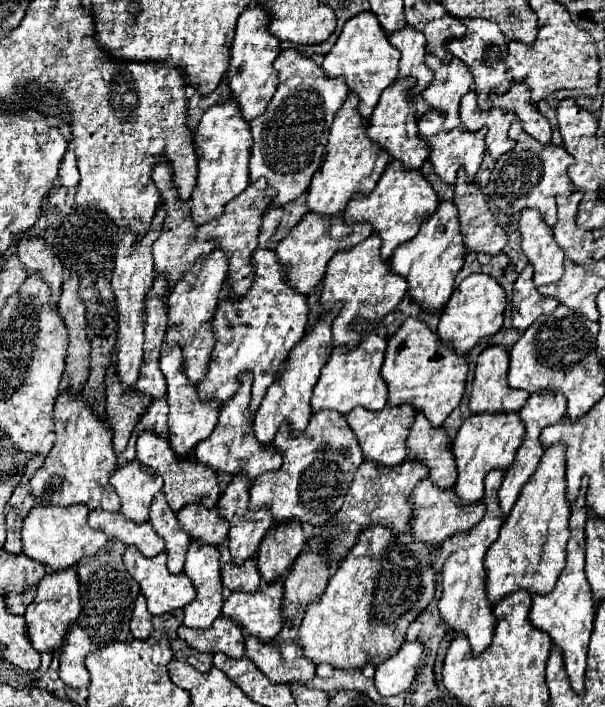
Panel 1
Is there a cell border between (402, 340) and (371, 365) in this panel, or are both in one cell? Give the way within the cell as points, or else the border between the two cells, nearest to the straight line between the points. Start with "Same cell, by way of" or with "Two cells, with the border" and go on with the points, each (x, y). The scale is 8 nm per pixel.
Two cells, with the border (388, 404), (388, 387), (387, 384), (384, 382), (383, 377), (381, 377), (381, 369), (384, 363), (384, 356), (389, 335)

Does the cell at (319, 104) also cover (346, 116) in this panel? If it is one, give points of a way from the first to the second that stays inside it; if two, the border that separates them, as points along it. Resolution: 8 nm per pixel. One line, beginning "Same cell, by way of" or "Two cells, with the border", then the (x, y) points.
Two cells, with the border (309, 187), (313, 180), (313, 175), (321, 168), (335, 115), (350, 94)

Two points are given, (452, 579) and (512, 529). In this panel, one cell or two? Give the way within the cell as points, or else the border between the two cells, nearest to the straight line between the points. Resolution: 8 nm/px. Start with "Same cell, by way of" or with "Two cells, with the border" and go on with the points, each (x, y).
Two cells, with the border (494, 606), (492, 606), (491, 602), (488, 602), (486, 592), (487, 570), (484, 560), (491, 545), (498, 539), (501, 527), (505, 522), (505, 517)

